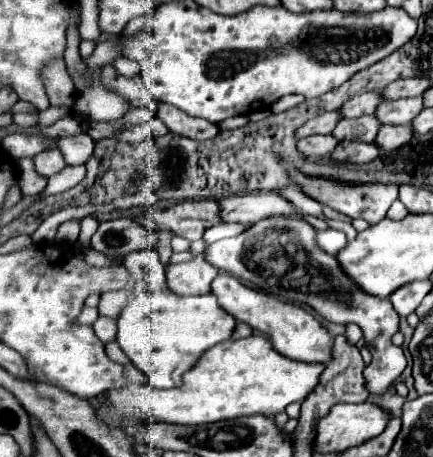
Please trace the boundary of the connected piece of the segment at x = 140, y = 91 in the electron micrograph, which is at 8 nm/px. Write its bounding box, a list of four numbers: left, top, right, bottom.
[102,66,154,106]

